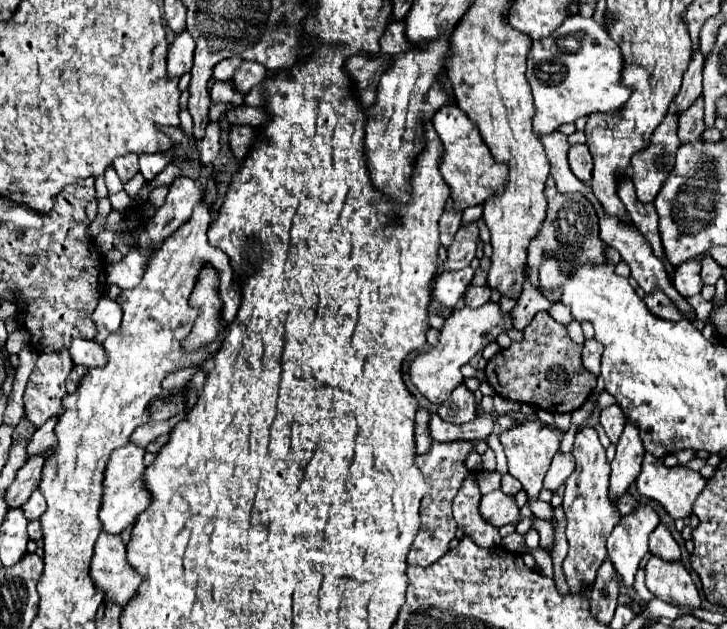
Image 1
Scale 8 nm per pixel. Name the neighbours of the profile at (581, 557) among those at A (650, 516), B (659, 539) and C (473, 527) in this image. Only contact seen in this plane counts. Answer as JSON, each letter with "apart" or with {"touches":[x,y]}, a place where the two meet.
{"A":{"touches":[609,535]},"B":"apart","C":"apart"}

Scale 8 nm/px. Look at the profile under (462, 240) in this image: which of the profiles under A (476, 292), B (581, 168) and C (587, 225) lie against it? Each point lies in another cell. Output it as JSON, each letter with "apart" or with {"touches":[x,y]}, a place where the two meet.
{"A":"apart","B":"apart","C":"apart"}

